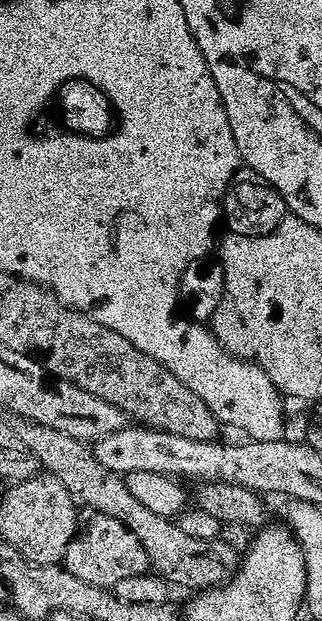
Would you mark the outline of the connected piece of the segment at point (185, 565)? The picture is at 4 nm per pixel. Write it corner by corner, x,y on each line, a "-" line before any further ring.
31,422
20,424
17,430
23,444
38,459
40,468
57,479
71,493
76,502
80,504
82,502
98,514
115,517
117,521
131,529
131,533
143,545
152,570
165,579
167,583
175,587
179,585
191,589
190,591
208,590
210,587
220,586
228,578
228,575
233,574
240,566
240,552
236,551
231,544
223,541
224,538
218,537
210,540
190,537
183,532
183,529
179,529
174,520
160,517
151,509
144,508
143,503
136,500
131,491
127,489
124,478
117,475
113,470
104,468
99,461
95,460
92,448
81,443
77,438
70,437
67,433
60,432
59,429
51,429
50,426

